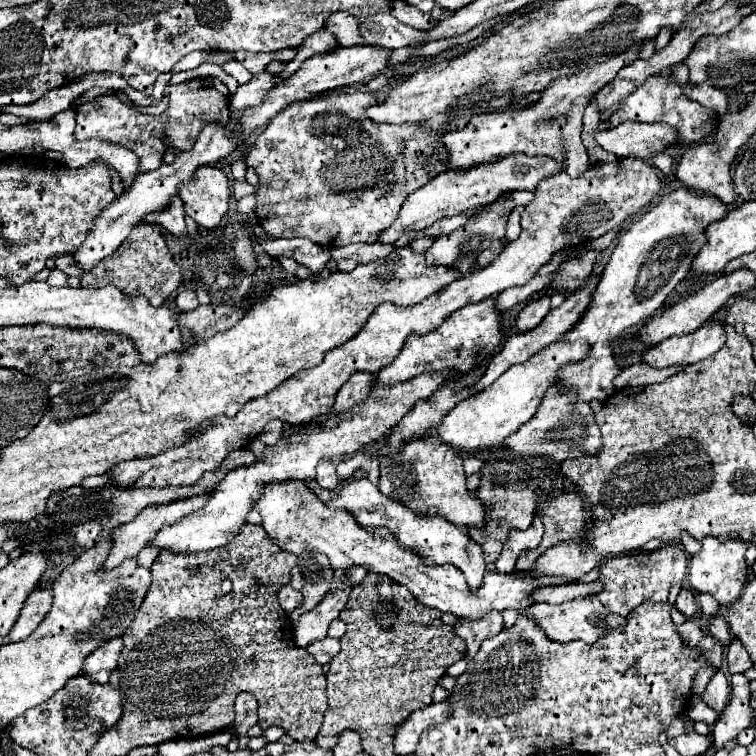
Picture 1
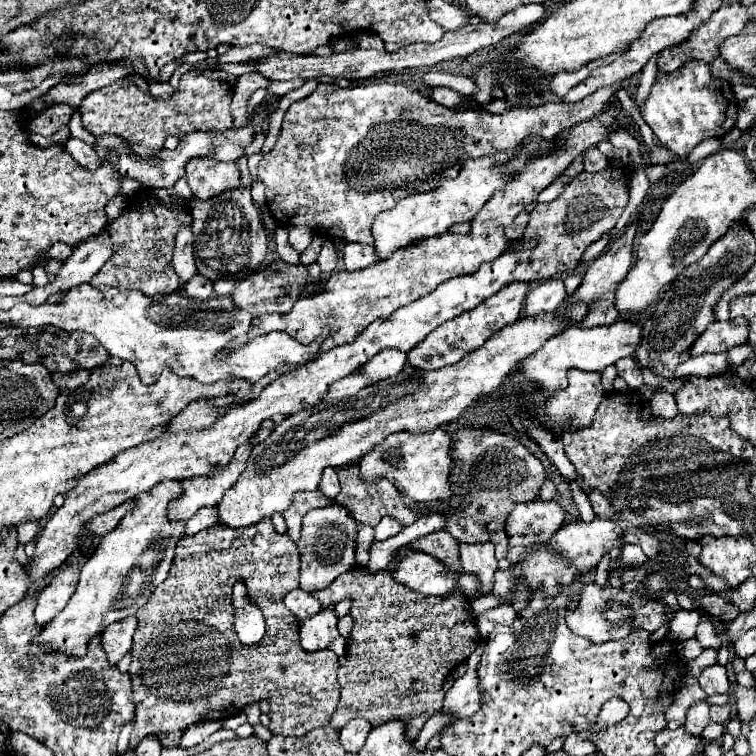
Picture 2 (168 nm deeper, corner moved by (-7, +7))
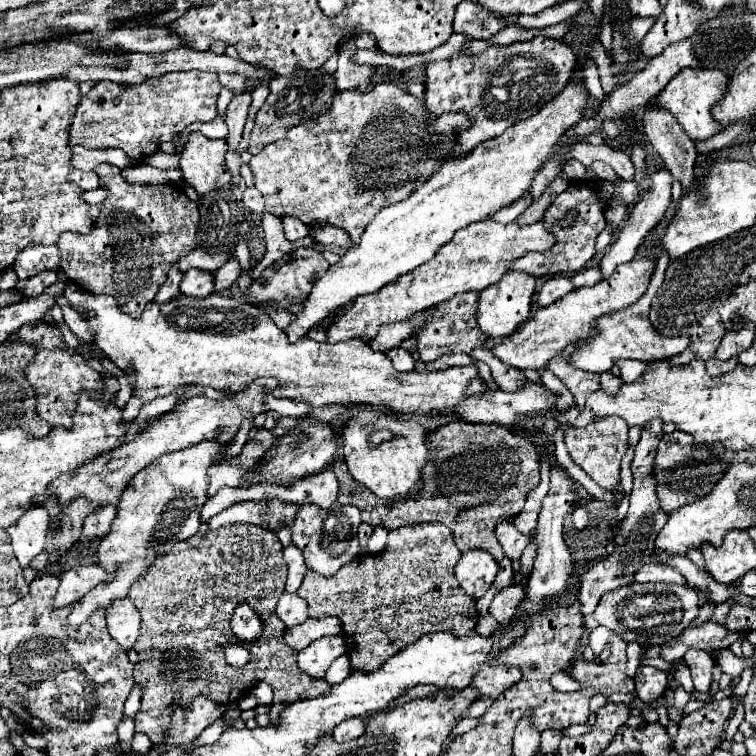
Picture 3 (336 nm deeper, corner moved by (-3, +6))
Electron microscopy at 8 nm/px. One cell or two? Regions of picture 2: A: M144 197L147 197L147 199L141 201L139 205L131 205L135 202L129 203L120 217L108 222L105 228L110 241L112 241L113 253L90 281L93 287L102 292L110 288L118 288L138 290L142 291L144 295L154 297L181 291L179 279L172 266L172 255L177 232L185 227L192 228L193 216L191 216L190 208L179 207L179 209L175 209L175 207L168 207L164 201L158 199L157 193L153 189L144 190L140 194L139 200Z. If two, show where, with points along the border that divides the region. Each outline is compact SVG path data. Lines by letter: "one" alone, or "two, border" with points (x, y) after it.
A: one

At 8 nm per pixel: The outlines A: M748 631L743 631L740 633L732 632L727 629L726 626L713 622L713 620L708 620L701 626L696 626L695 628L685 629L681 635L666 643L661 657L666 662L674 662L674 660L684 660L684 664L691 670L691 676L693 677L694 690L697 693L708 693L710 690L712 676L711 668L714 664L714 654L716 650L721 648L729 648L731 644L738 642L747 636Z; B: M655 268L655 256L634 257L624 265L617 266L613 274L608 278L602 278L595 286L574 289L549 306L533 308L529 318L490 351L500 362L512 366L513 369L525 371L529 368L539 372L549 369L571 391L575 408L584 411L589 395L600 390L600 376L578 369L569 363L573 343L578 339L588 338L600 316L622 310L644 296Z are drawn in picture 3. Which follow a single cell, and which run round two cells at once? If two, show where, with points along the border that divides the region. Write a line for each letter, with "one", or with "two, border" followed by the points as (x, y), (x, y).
A: two, border (713, 652), (705, 649), (690, 648), (682, 658)
B: two, border (572, 344), (570, 343), (557, 353), (546, 364), (546, 368)

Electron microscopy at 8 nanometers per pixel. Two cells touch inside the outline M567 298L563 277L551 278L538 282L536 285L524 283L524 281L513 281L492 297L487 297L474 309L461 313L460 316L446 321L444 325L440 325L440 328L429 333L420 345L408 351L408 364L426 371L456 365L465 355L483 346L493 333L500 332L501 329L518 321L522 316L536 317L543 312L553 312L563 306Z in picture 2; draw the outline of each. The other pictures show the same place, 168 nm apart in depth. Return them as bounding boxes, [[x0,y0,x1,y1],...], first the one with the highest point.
[[522,277,567,317],[408,281,531,371]]

